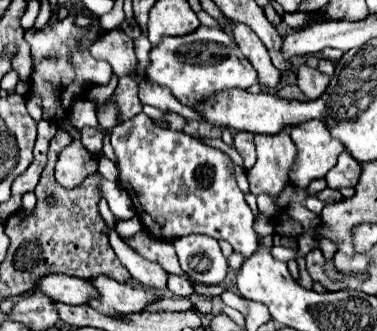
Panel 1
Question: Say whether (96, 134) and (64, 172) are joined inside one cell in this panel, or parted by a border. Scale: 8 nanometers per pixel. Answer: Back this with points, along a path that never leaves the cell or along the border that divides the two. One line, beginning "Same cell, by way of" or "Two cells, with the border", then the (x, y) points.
Two cells, with the border (80, 129), (80, 139), (82, 139), (82, 145), (90, 153), (93, 154), (98, 154), (101, 151)

